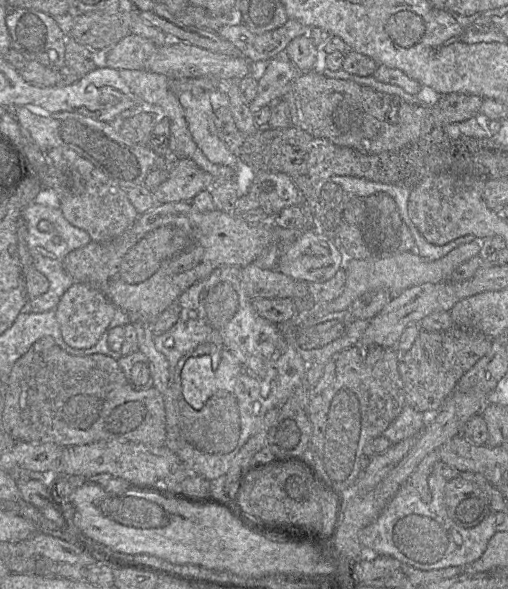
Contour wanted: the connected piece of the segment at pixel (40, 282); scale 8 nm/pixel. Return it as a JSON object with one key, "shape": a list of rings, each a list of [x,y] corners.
{"shape":[[[22,217],[18,220],[17,248],[26,285],[27,297],[31,301],[47,292],[49,282],[43,274],[36,270],[33,264],[27,246],[27,226]]]}

